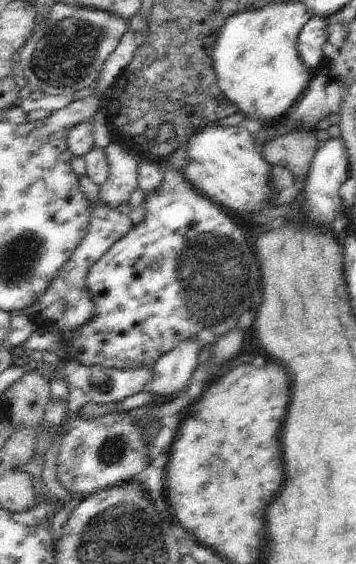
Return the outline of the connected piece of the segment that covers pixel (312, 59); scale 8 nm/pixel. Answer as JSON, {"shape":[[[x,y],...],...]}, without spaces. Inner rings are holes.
{"shape":[[[314,17],[301,32],[299,51],[305,65],[313,72],[319,71],[321,61],[321,43],[329,39],[329,21],[327,18]]]}

